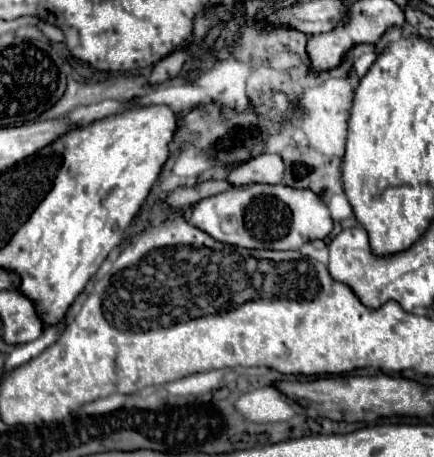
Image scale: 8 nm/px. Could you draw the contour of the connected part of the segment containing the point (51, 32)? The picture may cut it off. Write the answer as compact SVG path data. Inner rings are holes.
M39 21L39 31L45 35L45 39L49 41L49 43L61 43L63 41L63 33L61 33L61 29L57 29L55 25L49 25L49 23L45 23L45 21Z

